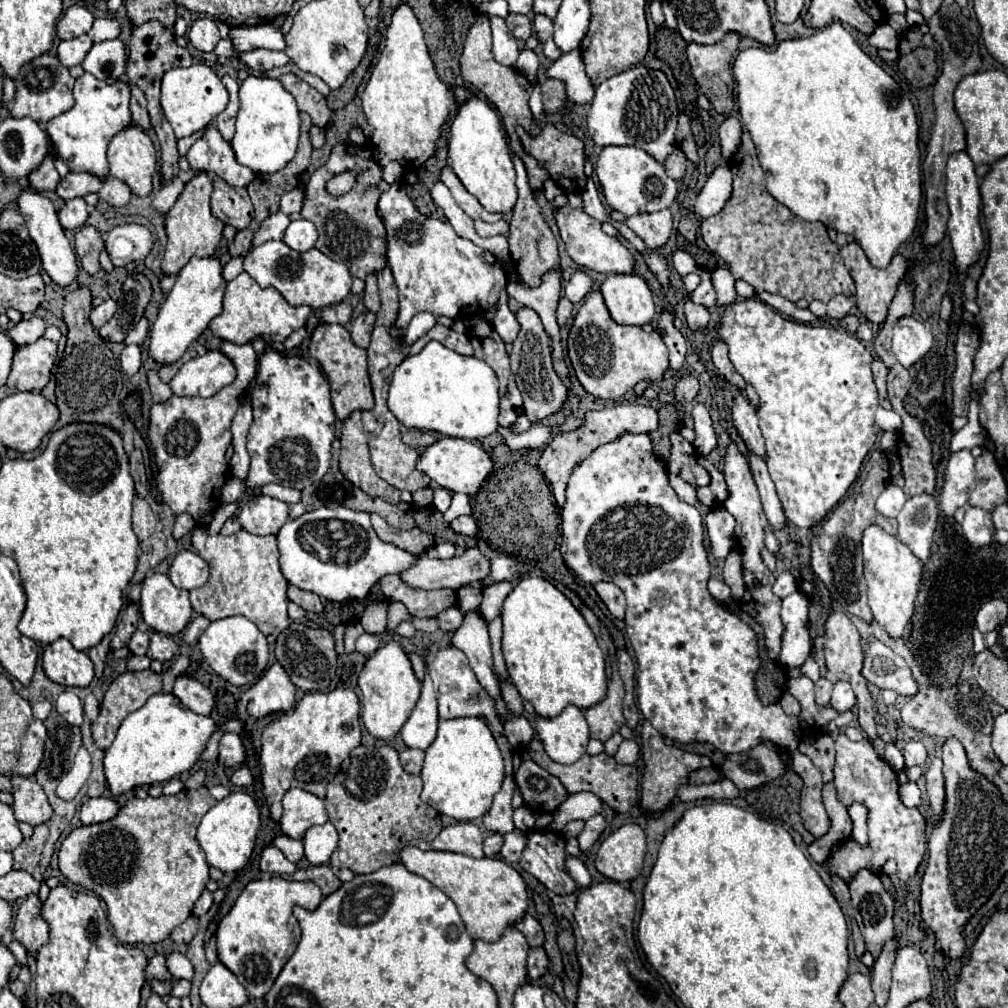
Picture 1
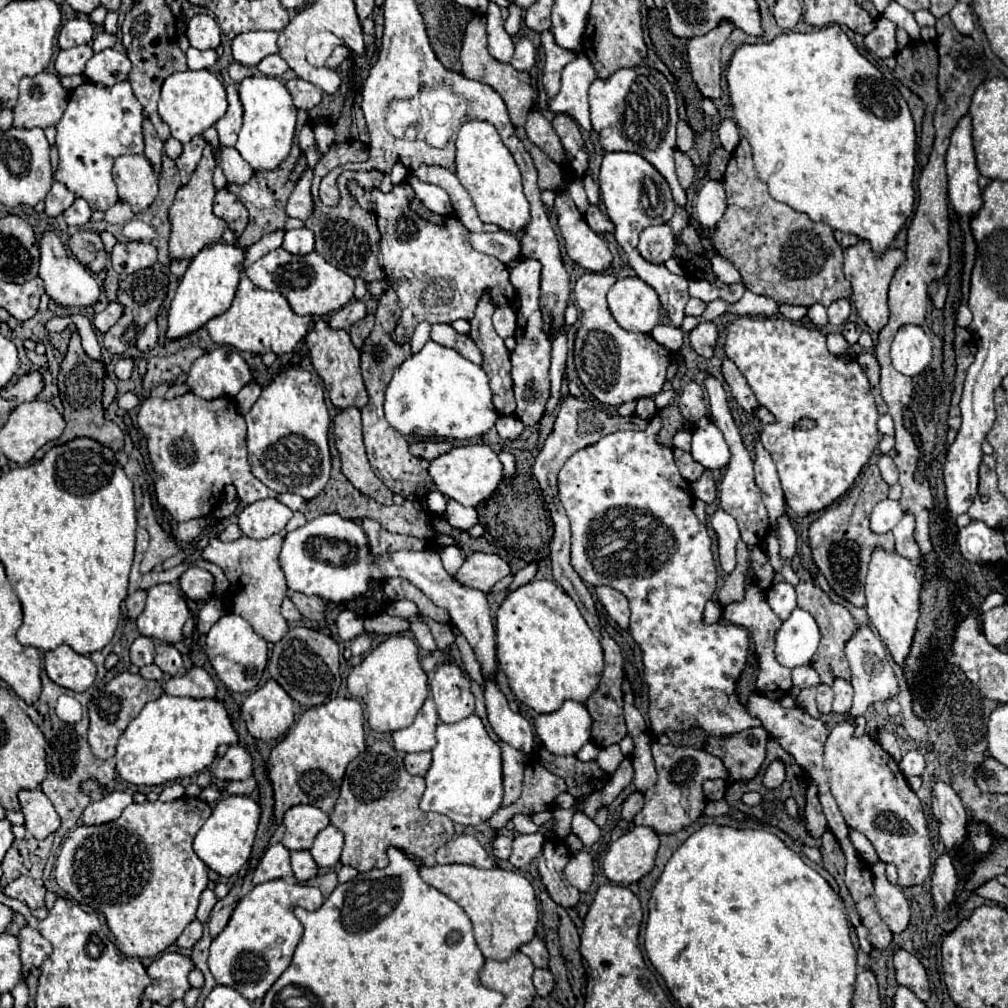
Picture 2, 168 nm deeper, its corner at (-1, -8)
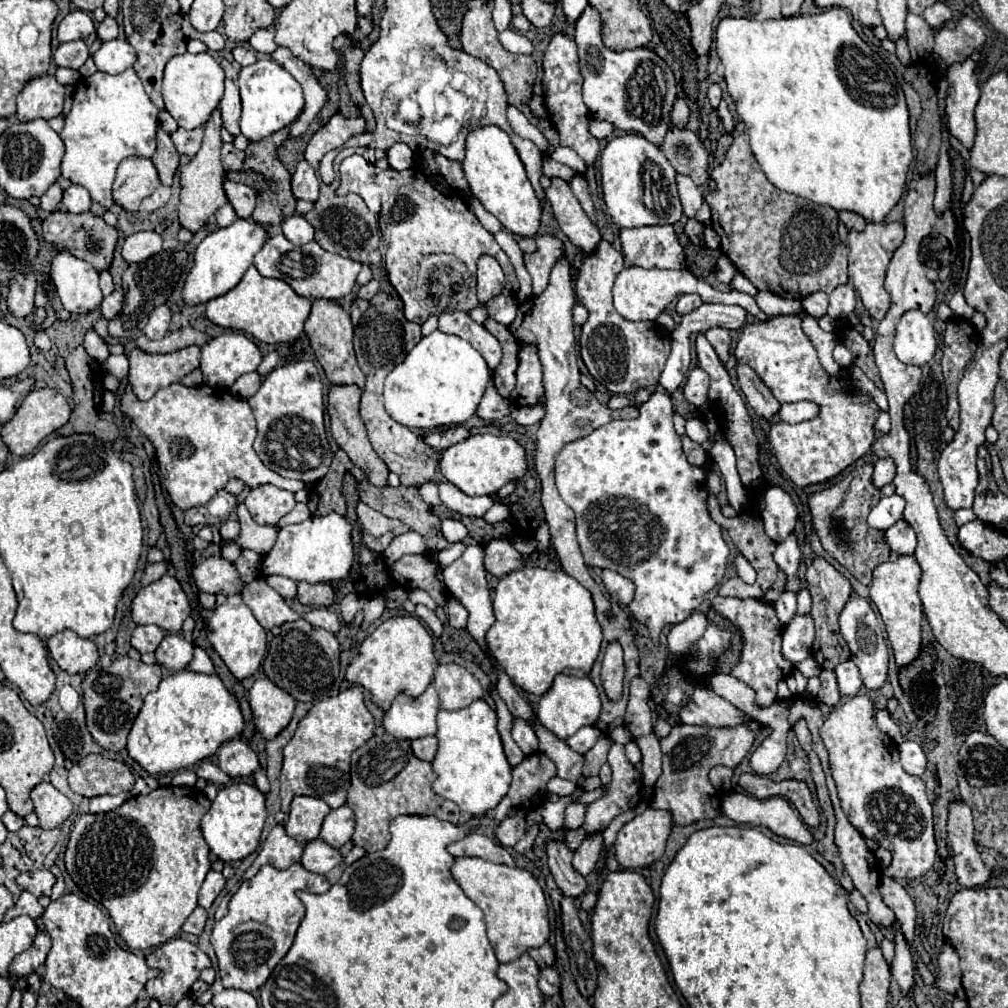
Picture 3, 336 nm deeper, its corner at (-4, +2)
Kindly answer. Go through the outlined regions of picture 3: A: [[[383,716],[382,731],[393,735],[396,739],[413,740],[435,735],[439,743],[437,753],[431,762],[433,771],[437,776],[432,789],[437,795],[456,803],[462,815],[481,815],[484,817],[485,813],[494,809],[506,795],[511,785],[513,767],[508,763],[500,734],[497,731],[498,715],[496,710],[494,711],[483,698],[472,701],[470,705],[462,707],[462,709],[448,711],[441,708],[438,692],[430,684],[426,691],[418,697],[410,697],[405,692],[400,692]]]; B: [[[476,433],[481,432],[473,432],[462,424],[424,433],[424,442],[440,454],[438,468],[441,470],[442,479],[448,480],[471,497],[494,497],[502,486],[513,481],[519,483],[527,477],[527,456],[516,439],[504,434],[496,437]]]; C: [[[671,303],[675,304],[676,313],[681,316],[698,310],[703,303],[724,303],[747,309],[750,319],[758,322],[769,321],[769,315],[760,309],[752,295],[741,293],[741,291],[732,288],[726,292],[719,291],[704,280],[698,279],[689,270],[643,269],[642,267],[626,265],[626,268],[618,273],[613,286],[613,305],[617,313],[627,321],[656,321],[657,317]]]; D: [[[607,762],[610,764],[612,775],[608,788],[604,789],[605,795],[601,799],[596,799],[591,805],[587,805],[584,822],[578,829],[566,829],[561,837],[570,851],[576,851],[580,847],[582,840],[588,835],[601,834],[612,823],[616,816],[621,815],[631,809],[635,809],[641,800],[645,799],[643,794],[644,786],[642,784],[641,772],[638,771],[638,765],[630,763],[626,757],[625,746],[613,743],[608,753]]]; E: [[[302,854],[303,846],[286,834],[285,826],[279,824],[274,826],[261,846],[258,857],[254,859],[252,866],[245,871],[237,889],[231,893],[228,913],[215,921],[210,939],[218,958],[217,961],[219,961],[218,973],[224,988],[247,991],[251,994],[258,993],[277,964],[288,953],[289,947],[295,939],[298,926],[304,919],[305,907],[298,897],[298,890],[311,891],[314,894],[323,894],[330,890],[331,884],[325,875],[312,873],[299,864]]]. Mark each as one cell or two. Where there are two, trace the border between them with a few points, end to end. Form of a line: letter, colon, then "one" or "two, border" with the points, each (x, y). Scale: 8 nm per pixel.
A: two, border (441, 708), (436, 713), (435, 734)
B: two, border (472, 431), (466, 438), (448, 446), (439, 453)
C: two, border (673, 302), (684, 293), (694, 293), (703, 302)
D: one
E: two, border (298, 863), (295, 862), (281, 869), (271, 864), (264, 864), (251, 877), (242, 880)

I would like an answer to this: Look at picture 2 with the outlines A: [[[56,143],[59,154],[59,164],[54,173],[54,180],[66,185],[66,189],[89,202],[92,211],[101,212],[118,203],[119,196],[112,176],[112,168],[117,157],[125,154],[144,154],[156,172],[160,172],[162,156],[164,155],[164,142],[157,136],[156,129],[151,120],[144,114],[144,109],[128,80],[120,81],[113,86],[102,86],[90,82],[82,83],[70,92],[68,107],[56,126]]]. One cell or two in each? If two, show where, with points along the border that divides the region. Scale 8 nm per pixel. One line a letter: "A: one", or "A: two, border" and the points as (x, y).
A: two, border (144, 115), (141, 123), (144, 153)

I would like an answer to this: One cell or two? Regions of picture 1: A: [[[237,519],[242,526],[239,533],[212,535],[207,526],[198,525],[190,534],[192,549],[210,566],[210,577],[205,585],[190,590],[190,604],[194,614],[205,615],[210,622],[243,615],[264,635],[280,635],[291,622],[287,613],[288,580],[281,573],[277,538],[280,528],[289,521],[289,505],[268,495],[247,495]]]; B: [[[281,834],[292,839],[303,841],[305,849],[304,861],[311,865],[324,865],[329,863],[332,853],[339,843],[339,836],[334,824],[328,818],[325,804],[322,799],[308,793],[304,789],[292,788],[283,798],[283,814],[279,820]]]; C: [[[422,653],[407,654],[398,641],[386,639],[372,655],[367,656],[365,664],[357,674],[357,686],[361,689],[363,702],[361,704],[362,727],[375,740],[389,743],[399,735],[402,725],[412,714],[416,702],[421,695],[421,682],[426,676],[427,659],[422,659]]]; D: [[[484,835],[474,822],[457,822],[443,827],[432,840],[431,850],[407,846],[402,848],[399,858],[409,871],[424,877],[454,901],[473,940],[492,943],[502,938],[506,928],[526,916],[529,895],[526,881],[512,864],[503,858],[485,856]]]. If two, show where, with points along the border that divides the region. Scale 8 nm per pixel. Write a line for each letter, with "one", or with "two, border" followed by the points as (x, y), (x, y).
A: two, border (242, 529), (244, 528), (253, 534), (276, 535)
B: two, border (329, 820), (322, 824), (314, 824), (304, 834), (302, 839)
C: two, border (409, 654), (408, 657), (412, 670), (420, 682)
D: two, border (431, 850), (459, 852), (476, 858), (485, 856)

